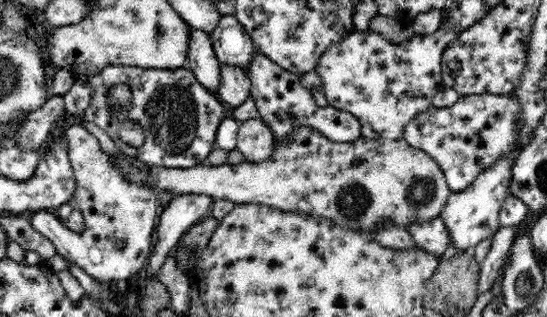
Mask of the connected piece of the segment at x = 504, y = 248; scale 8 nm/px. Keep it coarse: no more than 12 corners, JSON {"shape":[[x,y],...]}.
{"shape":[[501,227],[491,237],[481,263],[479,295],[501,279],[515,229]]}

